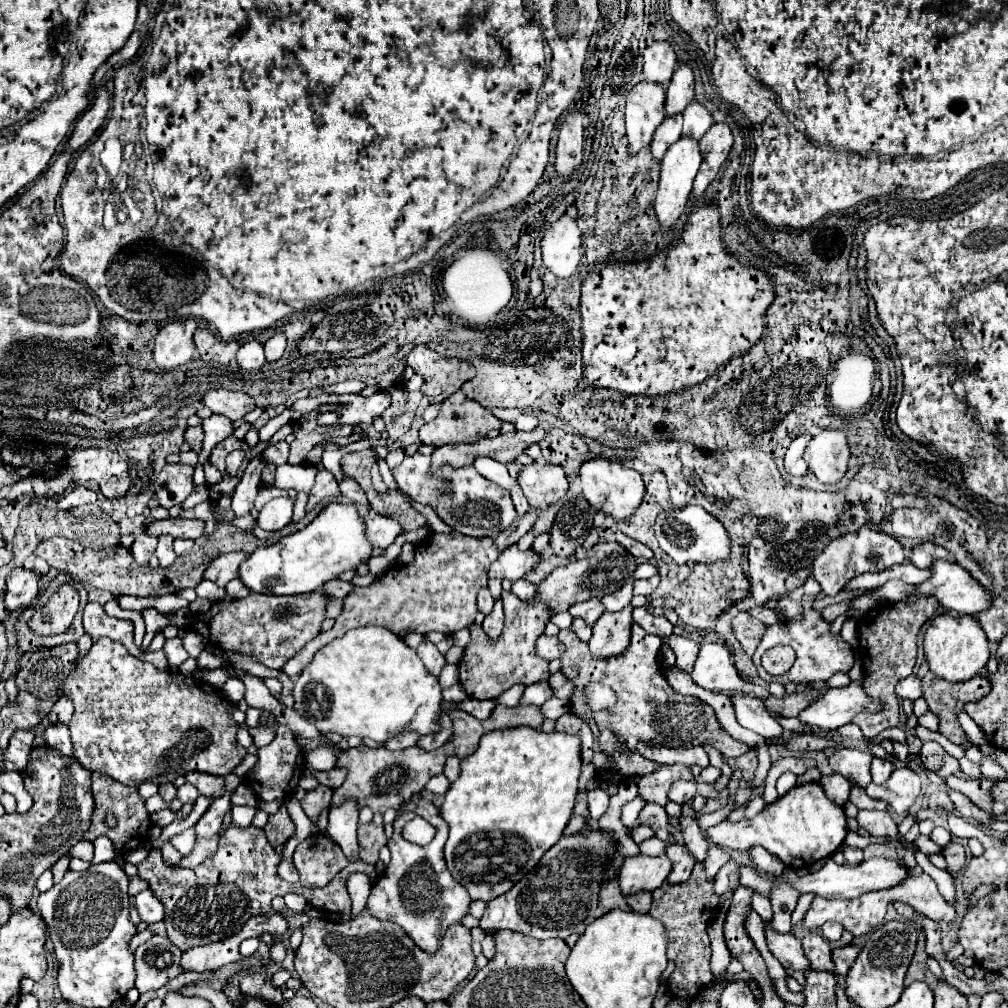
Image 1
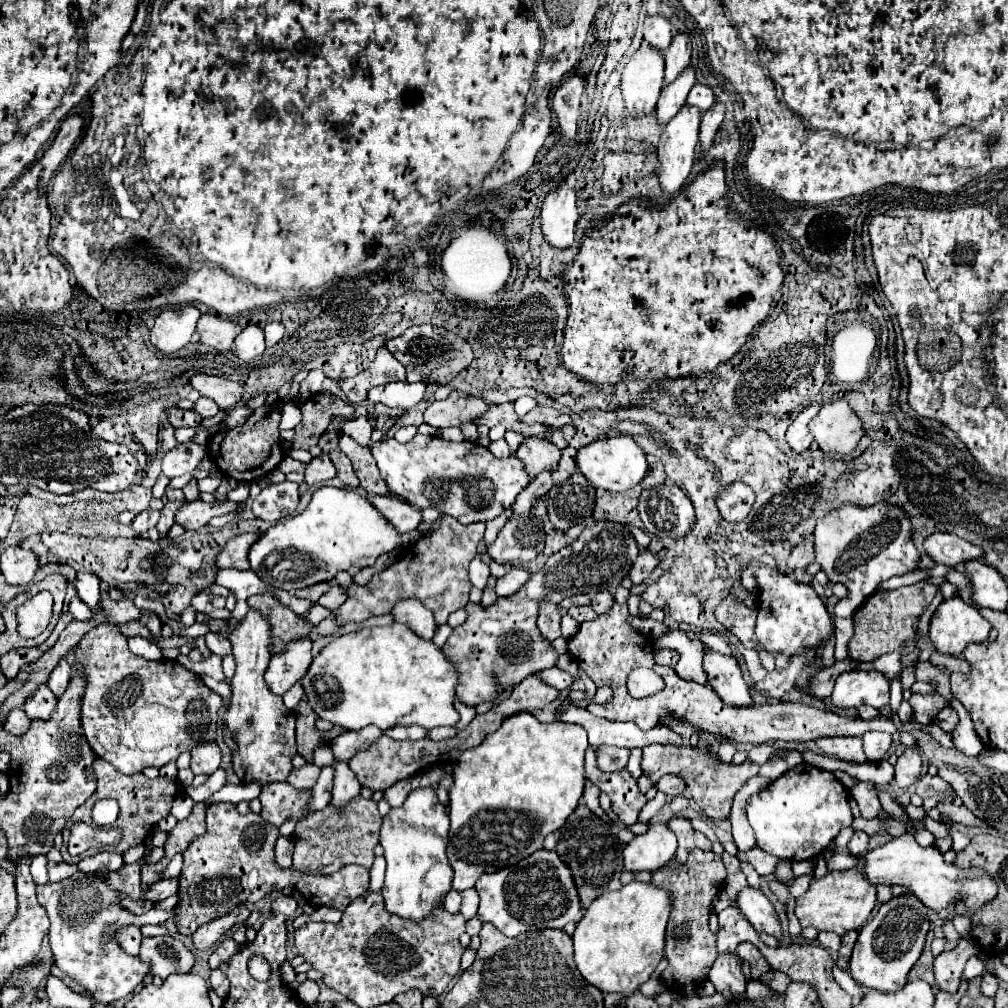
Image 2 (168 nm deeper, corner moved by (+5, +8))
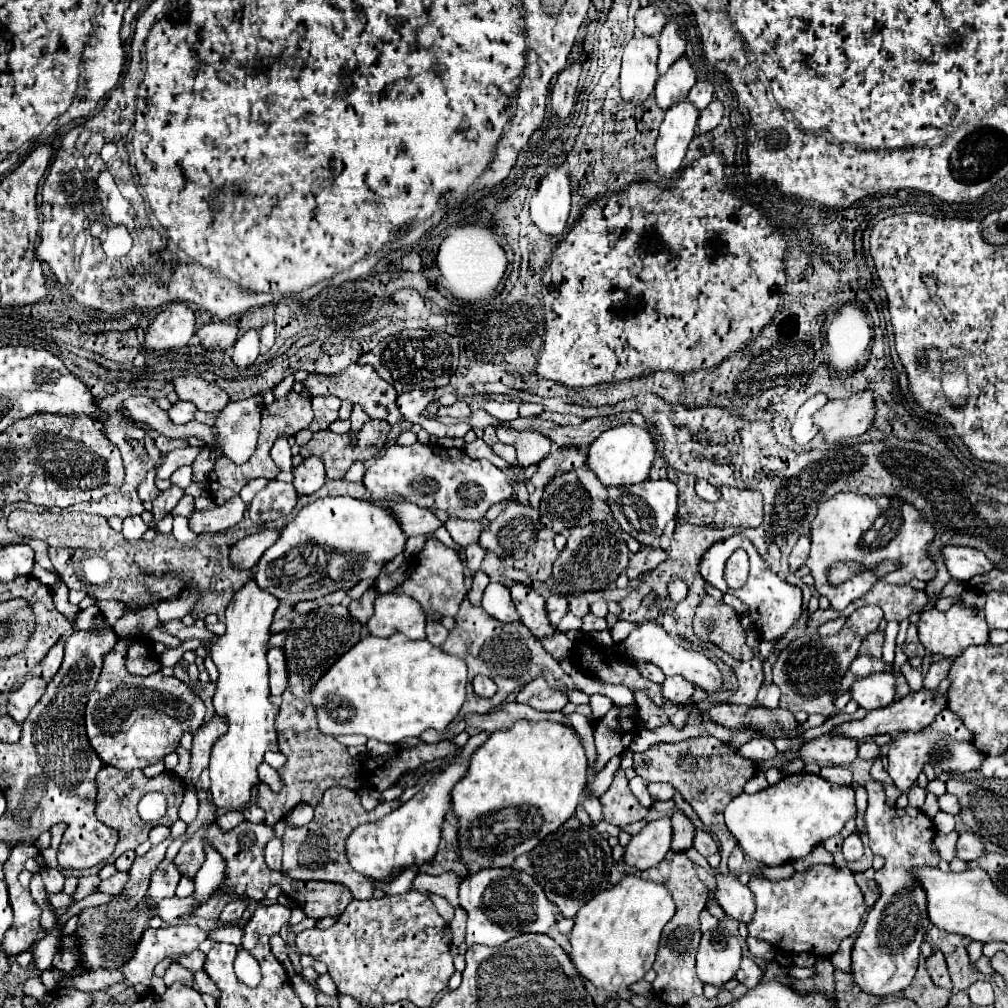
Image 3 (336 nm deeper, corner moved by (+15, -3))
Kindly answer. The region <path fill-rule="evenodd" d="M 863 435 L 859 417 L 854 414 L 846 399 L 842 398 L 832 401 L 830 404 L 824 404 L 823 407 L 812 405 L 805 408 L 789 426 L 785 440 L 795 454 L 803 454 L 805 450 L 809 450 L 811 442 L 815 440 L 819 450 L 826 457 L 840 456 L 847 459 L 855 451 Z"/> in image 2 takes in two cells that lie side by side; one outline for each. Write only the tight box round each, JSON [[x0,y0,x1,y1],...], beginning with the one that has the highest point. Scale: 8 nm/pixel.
[[808,399,864,458],[785,405,820,454]]

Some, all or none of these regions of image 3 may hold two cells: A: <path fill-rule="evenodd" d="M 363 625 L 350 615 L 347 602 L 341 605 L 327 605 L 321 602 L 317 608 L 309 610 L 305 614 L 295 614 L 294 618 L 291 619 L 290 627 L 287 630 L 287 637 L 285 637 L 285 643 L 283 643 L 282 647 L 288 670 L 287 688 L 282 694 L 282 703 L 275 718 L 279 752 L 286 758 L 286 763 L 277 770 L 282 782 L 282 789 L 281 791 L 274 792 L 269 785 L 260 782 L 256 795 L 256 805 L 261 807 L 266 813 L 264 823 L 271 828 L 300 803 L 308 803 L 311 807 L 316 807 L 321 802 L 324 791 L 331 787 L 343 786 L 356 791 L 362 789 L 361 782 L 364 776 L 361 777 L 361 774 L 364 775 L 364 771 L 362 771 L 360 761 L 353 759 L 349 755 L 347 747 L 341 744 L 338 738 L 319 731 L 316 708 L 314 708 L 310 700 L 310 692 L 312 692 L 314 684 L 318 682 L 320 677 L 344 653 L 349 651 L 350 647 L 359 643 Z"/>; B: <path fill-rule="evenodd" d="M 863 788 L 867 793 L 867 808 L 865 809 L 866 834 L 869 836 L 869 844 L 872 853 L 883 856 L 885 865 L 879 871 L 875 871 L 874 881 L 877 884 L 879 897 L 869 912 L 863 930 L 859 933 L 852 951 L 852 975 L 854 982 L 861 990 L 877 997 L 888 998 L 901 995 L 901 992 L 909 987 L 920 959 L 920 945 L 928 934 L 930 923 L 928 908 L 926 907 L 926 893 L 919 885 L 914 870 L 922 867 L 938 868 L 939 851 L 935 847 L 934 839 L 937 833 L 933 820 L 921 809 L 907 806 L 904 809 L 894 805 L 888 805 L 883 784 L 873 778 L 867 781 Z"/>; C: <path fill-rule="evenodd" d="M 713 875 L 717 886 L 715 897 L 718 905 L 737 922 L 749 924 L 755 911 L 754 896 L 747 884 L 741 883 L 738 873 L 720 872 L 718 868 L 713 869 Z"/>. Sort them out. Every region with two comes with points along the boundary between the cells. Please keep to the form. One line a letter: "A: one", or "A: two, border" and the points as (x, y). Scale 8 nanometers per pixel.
A: one
B: one
C: one

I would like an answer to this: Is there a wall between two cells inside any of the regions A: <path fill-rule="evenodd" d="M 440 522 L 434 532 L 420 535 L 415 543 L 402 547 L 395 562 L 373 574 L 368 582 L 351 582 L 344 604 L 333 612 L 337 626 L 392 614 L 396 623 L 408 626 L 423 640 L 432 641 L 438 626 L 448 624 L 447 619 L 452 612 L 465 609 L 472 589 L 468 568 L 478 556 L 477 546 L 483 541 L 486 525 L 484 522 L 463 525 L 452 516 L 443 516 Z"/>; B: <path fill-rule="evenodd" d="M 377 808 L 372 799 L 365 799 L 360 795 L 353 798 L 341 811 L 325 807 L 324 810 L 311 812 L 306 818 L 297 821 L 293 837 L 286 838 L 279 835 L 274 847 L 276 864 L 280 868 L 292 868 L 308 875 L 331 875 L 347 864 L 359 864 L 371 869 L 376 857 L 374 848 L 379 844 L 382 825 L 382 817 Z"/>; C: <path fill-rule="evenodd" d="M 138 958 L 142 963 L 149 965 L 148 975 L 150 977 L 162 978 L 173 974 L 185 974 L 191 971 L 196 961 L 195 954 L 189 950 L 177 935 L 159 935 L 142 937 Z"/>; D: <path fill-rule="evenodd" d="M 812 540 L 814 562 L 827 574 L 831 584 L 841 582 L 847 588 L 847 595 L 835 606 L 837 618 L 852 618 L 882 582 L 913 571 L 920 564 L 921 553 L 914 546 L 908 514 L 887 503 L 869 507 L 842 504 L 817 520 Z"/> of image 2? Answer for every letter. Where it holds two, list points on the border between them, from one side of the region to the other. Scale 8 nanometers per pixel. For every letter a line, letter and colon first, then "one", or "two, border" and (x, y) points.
A: two, border (391, 613), (390, 610), (400, 600), (418, 599), (431, 612), (434, 621), (438, 625)
B: two, border (292, 837), (292, 852), (292, 867)
C: one
D: one

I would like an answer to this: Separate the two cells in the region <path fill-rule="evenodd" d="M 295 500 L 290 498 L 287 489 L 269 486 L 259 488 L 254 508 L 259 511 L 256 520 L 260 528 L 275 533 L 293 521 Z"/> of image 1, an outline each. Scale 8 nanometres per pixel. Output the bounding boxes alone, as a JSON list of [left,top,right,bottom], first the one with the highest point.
[[254,486,289,512],[256,496,295,533]]

